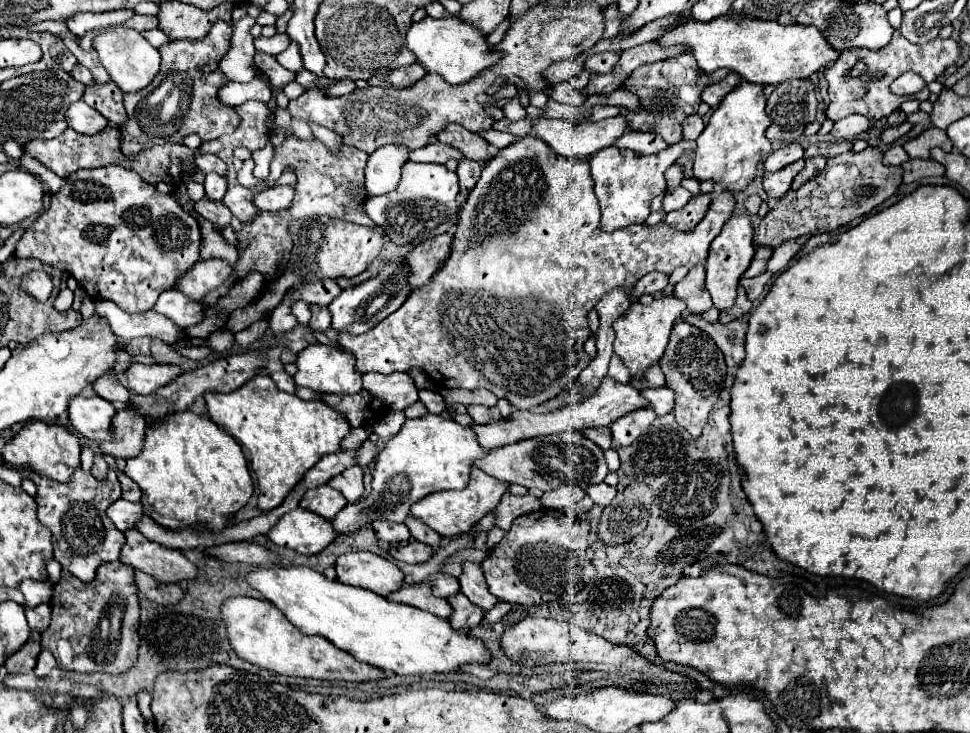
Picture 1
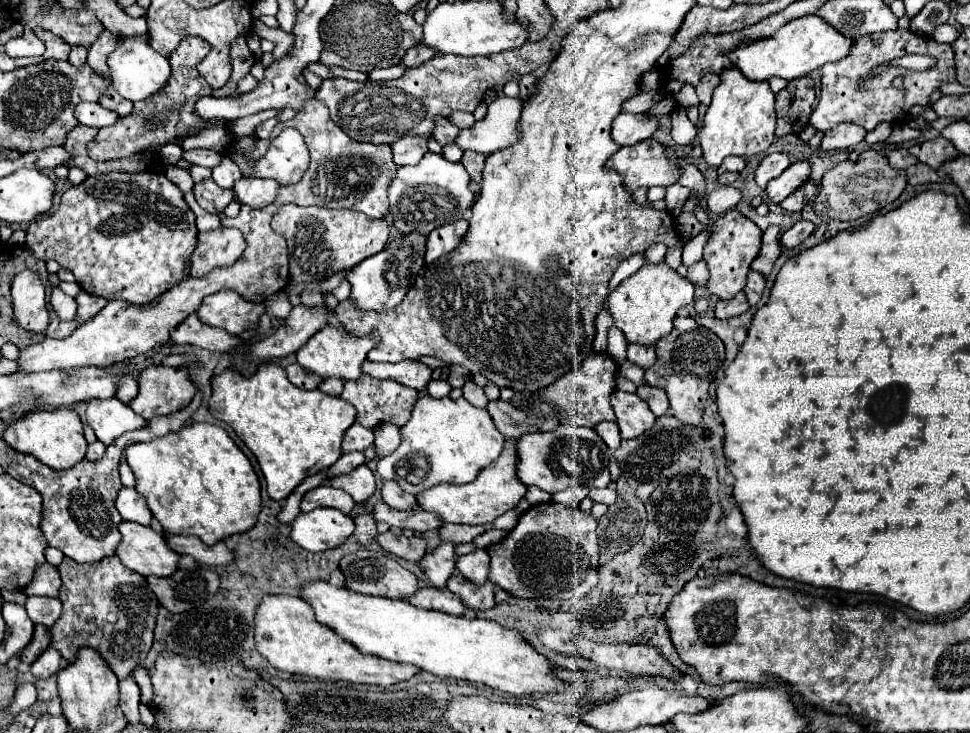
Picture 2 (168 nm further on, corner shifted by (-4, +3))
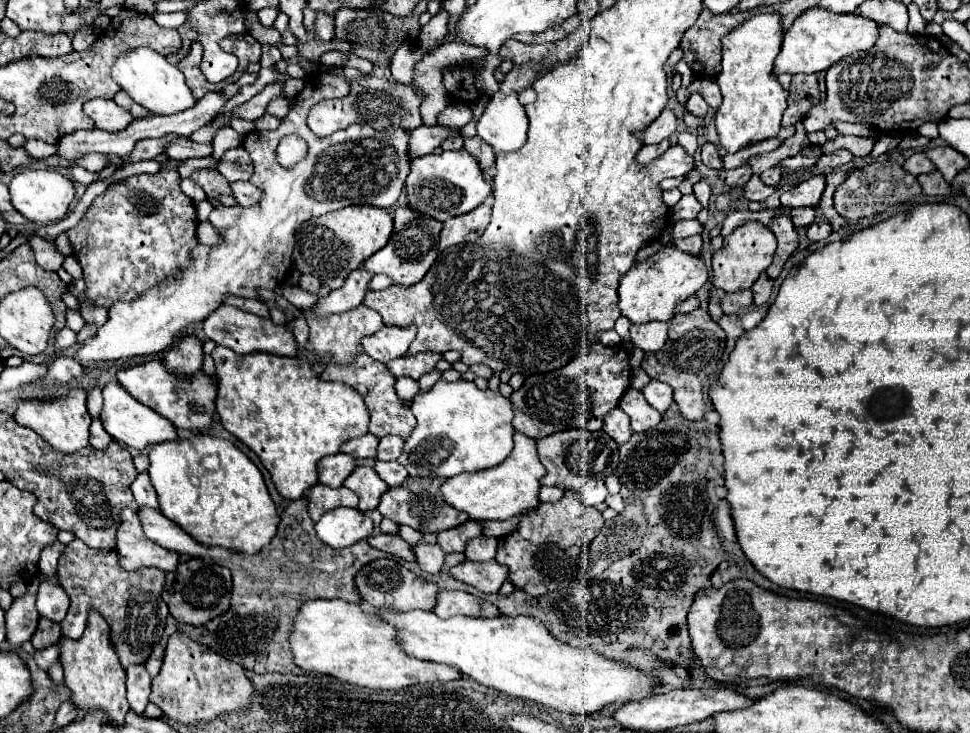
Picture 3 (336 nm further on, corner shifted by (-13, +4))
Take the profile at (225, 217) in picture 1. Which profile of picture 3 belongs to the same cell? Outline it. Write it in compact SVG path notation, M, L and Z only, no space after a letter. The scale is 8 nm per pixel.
M211 168L197 170L191 174L191 180L195 180L205 190L209 200L217 200L221 196L231 196L229 182L217 170L211 170Z

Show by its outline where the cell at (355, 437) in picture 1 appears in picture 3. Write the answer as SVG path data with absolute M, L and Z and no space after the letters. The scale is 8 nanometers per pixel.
M367 432L365 436L353 438L347 444L343 444L341 452L351 454L355 458L375 458L377 456L377 444L379 444L379 438Z

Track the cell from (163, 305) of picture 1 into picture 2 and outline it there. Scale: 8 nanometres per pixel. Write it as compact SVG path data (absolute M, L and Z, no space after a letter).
M224 289L220 293L208 295L198 309L198 317L206 325L222 327L232 335L240 335L248 329L256 329L262 313L264 313L262 303L250 303L232 289Z

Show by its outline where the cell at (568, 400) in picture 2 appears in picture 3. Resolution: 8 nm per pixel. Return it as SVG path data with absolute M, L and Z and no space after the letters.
M593 344L587 354L577 356L565 368L529 376L523 386L511 394L509 400L515 412L513 428L535 440L569 428L601 430L605 414L617 408L621 396L629 388L629 378L629 352L625 352L621 346L611 348Z

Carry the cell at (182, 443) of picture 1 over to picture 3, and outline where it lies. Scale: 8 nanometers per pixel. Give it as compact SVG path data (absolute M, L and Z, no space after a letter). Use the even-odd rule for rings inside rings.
M195 434L193 438L185 440L155 444L149 448L149 462L149 476L159 496L161 512L179 524L185 532L189 532L197 542L205 546L225 546L237 552L255 554L275 536L279 514L267 492L263 476L259 468L231 440L219 438L215 434ZM211 458L215 458L217 464L207 464Z

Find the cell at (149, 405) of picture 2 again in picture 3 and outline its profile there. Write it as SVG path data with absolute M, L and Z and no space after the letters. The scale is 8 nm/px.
M185 336L181 342L173 344L165 358L163 364L171 374L183 374L183 378L189 378L197 370L201 370L203 362L203 350L201 350L201 340L195 336Z

